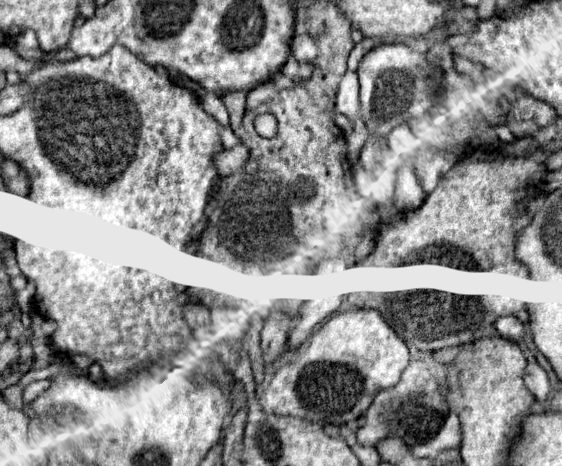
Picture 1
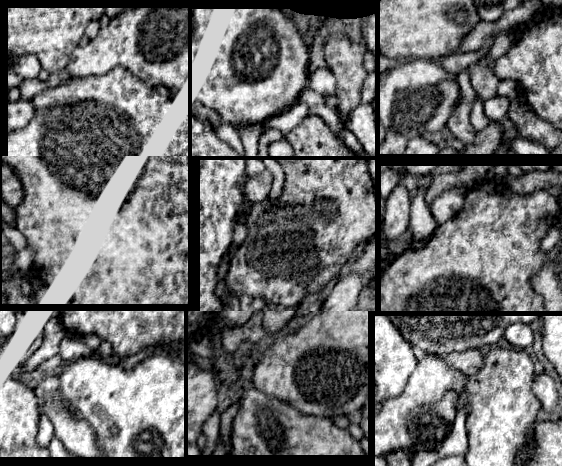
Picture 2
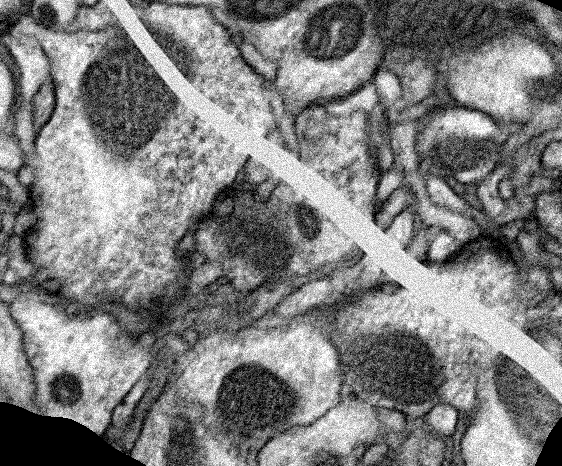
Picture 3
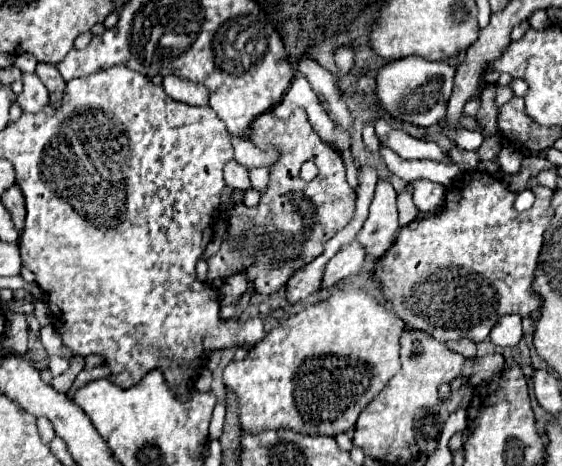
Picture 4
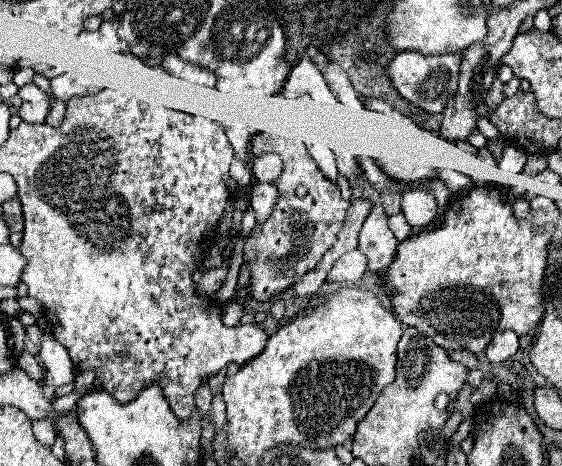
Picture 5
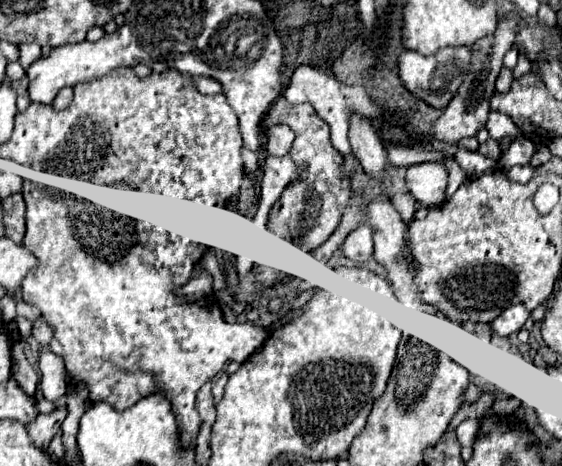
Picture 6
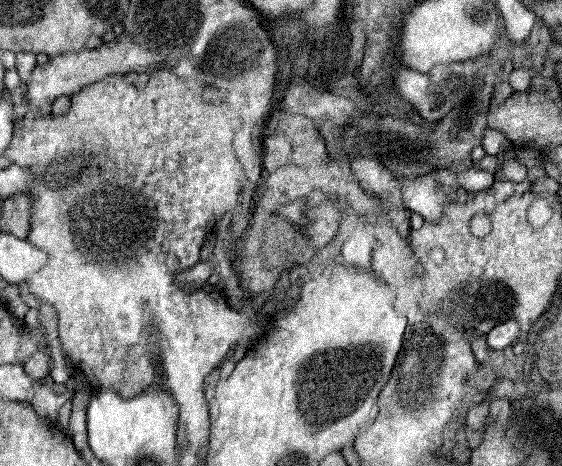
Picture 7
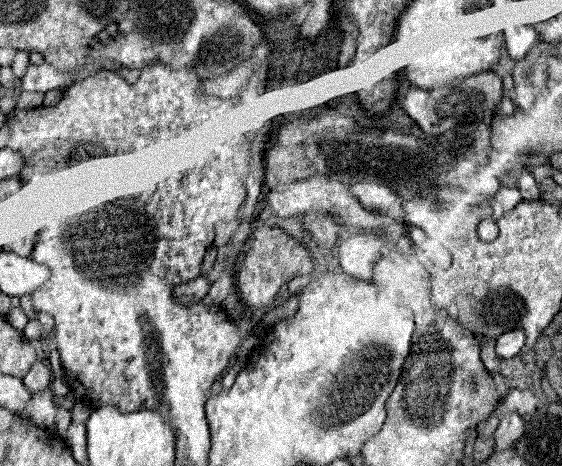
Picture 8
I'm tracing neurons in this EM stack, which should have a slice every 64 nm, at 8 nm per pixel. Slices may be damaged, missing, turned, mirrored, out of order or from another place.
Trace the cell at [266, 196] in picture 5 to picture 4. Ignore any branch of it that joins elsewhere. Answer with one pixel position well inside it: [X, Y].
[260, 177]

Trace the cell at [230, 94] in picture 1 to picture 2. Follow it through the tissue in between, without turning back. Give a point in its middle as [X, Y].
[250, 135]

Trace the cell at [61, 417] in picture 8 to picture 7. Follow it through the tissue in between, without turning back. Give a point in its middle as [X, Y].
[63, 418]

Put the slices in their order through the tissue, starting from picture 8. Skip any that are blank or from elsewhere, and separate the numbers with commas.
8, 7, 6, 5, 4, 3, 2, 1

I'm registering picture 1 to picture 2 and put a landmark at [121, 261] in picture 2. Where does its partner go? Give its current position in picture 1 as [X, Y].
[100, 285]

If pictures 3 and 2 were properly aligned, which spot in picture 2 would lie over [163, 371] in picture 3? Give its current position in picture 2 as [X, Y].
[231, 389]

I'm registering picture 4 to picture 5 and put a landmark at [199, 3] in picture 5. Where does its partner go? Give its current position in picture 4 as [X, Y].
[195, 20]

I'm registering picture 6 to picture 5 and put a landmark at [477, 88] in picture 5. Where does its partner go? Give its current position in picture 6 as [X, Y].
[482, 78]

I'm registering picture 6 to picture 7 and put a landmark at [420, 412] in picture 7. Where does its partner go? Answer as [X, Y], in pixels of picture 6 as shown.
[414, 426]

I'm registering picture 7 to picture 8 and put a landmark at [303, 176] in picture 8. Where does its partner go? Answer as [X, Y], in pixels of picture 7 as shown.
[303, 162]

